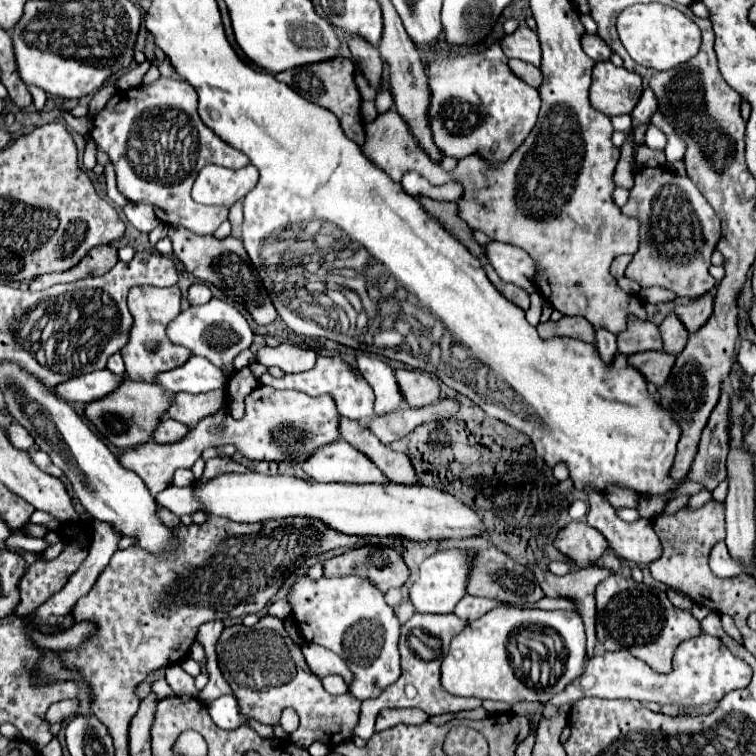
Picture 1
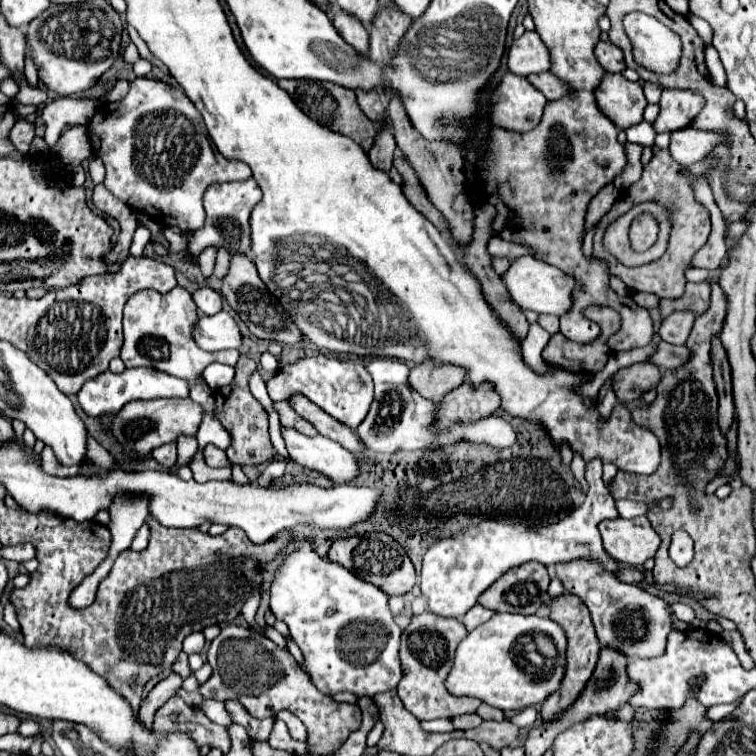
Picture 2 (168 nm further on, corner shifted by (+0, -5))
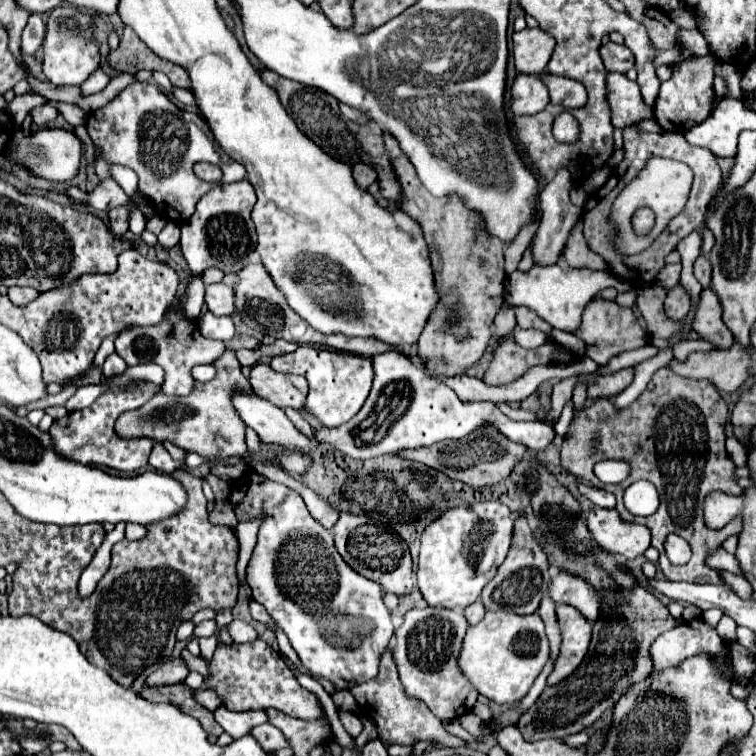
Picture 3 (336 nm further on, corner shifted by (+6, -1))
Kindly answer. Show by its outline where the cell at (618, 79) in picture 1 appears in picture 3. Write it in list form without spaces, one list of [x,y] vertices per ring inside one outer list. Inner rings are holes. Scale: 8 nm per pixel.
[[[611,72],[607,76],[607,100],[611,106],[611,124],[615,128],[653,118],[653,110],[643,102],[637,82],[629,80],[625,74]]]

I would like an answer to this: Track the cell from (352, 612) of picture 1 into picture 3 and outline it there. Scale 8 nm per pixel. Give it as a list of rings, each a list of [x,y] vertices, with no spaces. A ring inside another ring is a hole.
[[[249,470],[239,480],[231,482],[229,504],[239,522],[263,520],[247,564],[247,584],[251,586],[253,598],[265,606],[267,614],[287,634],[303,666],[315,676],[331,680],[337,688],[349,688],[375,678],[379,658],[393,636],[393,624],[383,604],[381,586],[345,564],[335,548],[333,532],[323,528],[309,514],[303,498],[291,488]],[[277,580],[291,580],[287,592],[279,588]],[[307,590],[315,590],[315,596],[311,594],[307,598]],[[325,590],[331,592],[329,602],[325,600]],[[307,600],[311,604],[305,604],[305,608],[297,604]]]

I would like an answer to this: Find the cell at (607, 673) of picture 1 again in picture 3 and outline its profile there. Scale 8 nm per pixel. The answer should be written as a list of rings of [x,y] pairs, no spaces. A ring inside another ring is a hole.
[[[701,616],[683,622],[661,638],[657,638],[651,646],[651,656],[655,662],[655,670],[679,666],[685,658],[691,658],[699,652],[709,652],[717,660],[717,668],[723,668],[723,640],[713,626],[709,626]]]

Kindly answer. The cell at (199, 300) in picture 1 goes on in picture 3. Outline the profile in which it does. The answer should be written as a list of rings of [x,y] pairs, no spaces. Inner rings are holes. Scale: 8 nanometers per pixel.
[[[223,282],[209,284],[205,302],[215,316],[231,316],[235,312],[235,290]]]

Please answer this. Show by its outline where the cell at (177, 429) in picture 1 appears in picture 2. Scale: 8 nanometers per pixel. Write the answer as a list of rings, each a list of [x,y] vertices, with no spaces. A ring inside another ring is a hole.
[[[171,442],[171,444],[159,446],[159,448],[155,448],[151,454],[153,454],[153,458],[155,458],[159,464],[163,464],[165,468],[171,468],[171,466],[177,462],[177,444]]]

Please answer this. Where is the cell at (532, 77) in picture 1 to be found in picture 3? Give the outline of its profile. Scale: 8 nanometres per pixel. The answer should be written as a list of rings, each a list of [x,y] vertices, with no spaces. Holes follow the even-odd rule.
[[[543,74],[541,78],[549,88],[551,104],[561,104],[567,110],[585,106],[587,90],[583,90],[583,84],[579,84],[577,80],[563,78],[563,76],[551,76],[551,74]]]

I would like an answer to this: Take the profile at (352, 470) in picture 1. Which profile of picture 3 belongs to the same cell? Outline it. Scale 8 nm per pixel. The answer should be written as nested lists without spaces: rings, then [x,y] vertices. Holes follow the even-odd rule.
[[[233,394],[233,406],[241,420],[251,426],[259,438],[267,444],[277,442],[281,446],[291,446],[291,448],[307,448],[313,440],[303,436],[285,416],[285,412],[271,404],[269,400],[263,400],[257,394]]]

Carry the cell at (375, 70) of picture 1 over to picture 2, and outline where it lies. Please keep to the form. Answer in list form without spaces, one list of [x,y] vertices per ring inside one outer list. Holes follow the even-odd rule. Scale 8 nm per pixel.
[[[343,10],[333,12],[333,26],[341,34],[341,38],[351,44],[359,54],[369,54],[369,32],[357,18],[351,18],[351,14],[343,14]]]

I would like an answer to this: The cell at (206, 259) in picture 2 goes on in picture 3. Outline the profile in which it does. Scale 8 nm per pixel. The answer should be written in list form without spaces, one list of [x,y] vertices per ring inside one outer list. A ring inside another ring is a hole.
[[[193,278],[189,284],[189,298],[187,298],[187,304],[183,308],[185,318],[191,322],[197,322],[203,302],[205,302],[205,284],[201,278]]]

